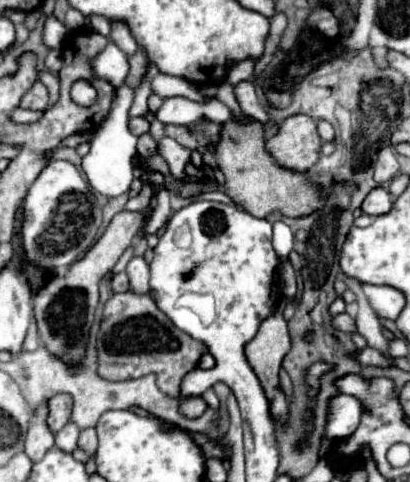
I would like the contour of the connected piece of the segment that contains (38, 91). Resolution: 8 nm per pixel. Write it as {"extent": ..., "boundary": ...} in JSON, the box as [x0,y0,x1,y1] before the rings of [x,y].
{"extent":[21,84,49,112],"boundary":[[[35,84],[25,94],[25,98],[21,100],[21,108],[35,110],[35,112],[45,112],[49,108],[49,90],[43,84]]]}

